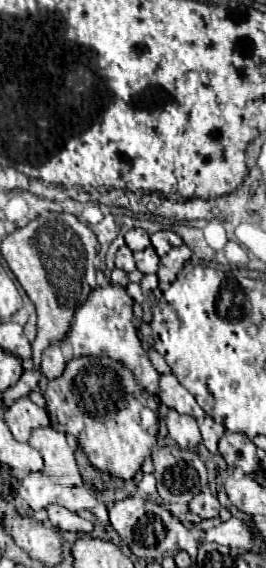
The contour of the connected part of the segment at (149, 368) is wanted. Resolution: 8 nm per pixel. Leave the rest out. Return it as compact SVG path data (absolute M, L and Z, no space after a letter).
M110 284L106 288L96 288L90 292L86 302L76 308L70 330L66 336L60 340L64 344L70 344L74 350L72 358L78 356L106 356L110 360L118 360L122 366L130 368L130 372L136 378L136 384L146 390L148 394L158 392L158 380L160 374L154 370L154 366L148 360L148 354L144 352L138 332L132 324L132 298L128 296L126 288L118 284Z

